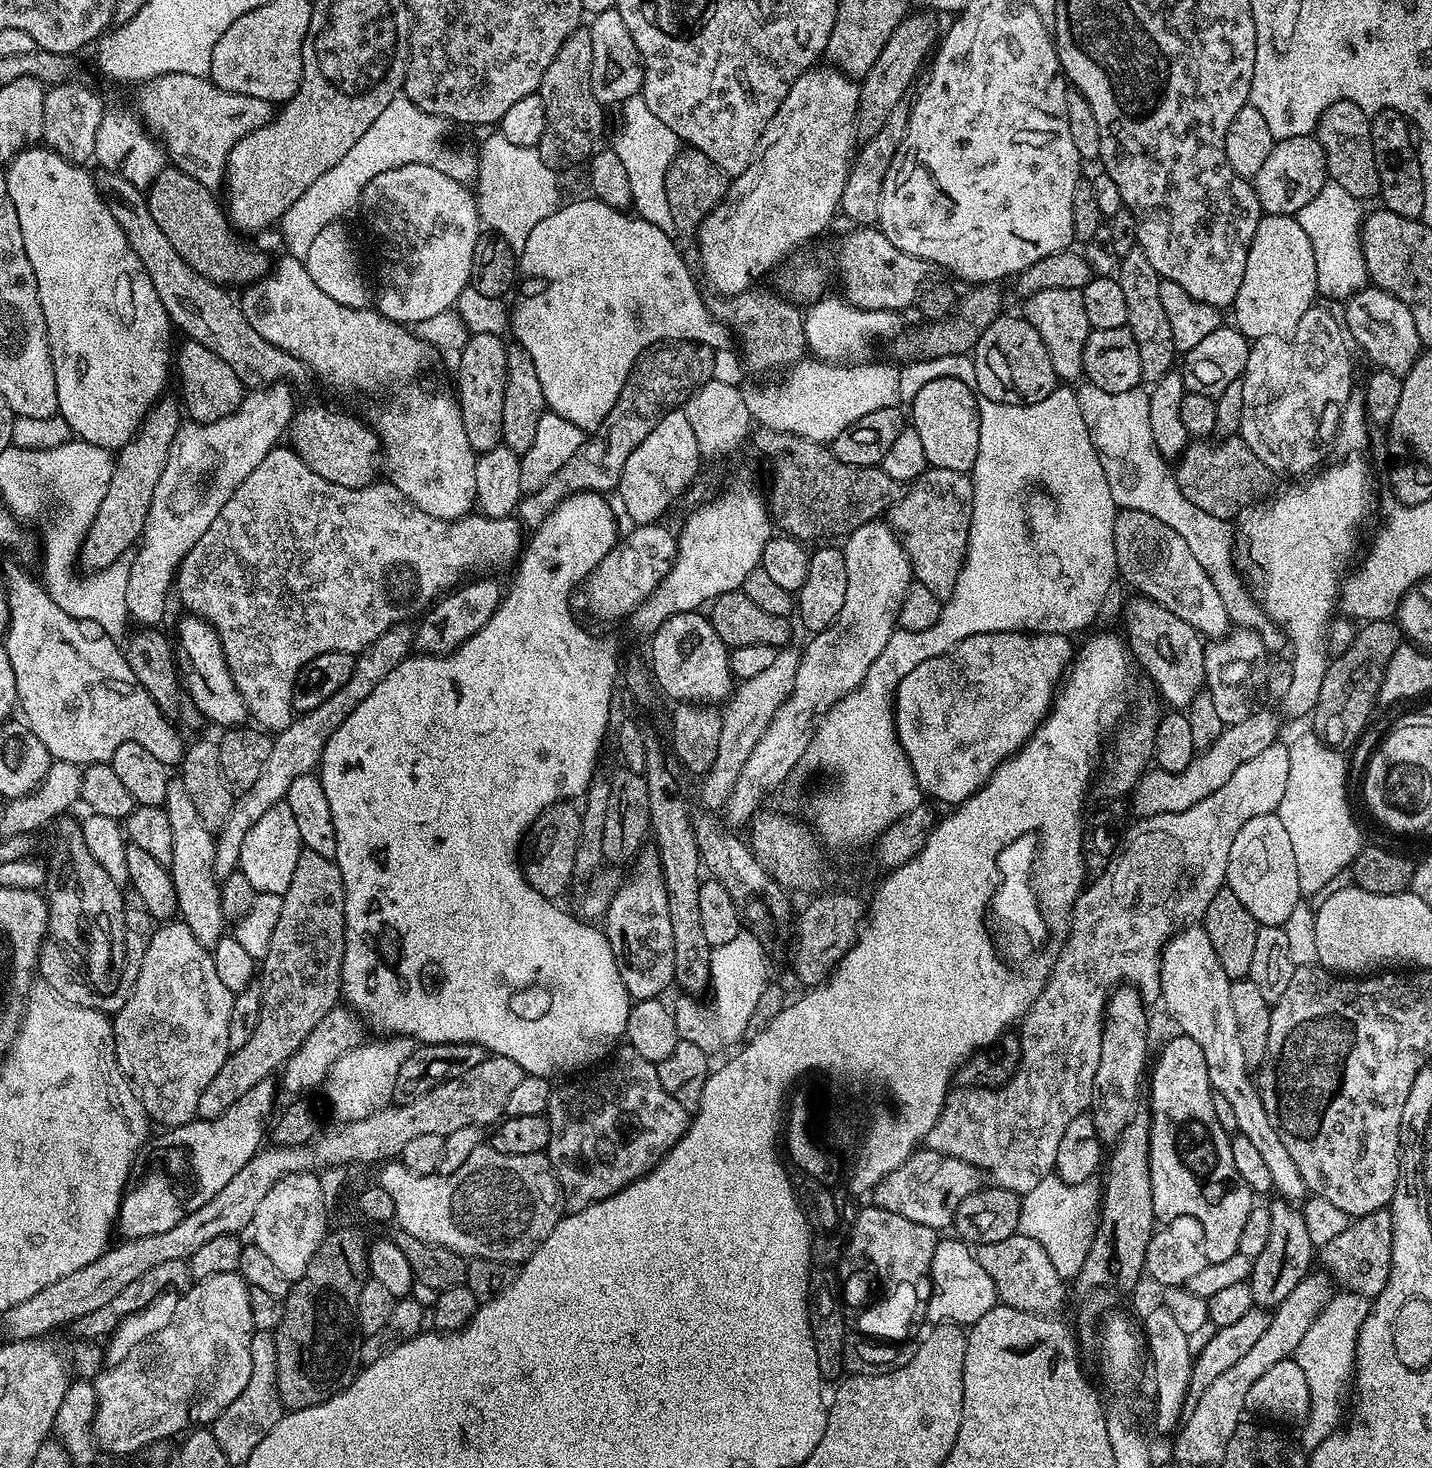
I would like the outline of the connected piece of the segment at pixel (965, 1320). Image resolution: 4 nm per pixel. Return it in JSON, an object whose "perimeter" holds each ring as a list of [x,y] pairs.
{"perimeter":[[[959,1238],[951,1239],[941,1239],[937,1243],[934,1250],[934,1258],[932,1259],[932,1270],[930,1273],[932,1293],[926,1296],[926,1304],[928,1300],[928,1320],[930,1322],[929,1325],[932,1326],[942,1324],[970,1326],[974,1322],[978,1322],[978,1318],[982,1318],[982,1314],[986,1314],[986,1310],[995,1308],[998,1303],[994,1282],[990,1282],[990,1274],[986,1274],[986,1270],[982,1270],[982,1266],[978,1266],[975,1251],[965,1244],[963,1240]]]}

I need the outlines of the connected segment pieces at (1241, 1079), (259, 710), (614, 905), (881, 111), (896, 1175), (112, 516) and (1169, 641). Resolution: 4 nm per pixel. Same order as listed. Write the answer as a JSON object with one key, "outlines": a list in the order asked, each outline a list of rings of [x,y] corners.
{"outlines":[[[[1203,927],[1182,928],[1164,945],[1164,951],[1160,953],[1162,1004],[1168,1007],[1173,1022],[1180,1027],[1177,1029],[1202,1046],[1202,1058],[1206,1058],[1206,1074],[1212,1083],[1212,1091],[1222,1094],[1222,1098],[1230,1102],[1236,1132],[1250,1138],[1262,1162],[1266,1162],[1275,1195],[1289,1202],[1300,1202],[1309,1195],[1309,1190],[1302,1182],[1302,1174],[1298,1174],[1298,1166],[1294,1166],[1294,1158],[1290,1158],[1286,1146],[1282,1146],[1282,1138],[1278,1138],[1274,1126],[1270,1126],[1270,1118],[1266,1118],[1266,1110],[1260,1104],[1253,1073],[1238,1039],[1238,1022],[1230,1003],[1231,985],[1232,981],[1226,970],[1222,970],[1222,962],[1218,962],[1218,954],[1214,954],[1214,946],[1210,946],[1210,938]]],[[[277,446],[270,450],[270,454],[266,454],[266,458],[262,458],[262,462],[258,462],[258,470],[254,470],[254,474],[250,474],[250,478],[246,478],[246,482],[242,482],[242,486],[238,486],[238,490],[234,490],[234,494],[230,498],[230,502],[226,502],[226,506],[222,506],[222,510],[218,510],[218,518],[214,518],[214,522],[210,522],[210,530],[206,530],[206,534],[202,534],[202,538],[198,538],[198,542],[194,542],[194,546],[190,550],[190,554],[186,554],[186,558],[182,561],[179,568],[176,570],[174,577],[174,592],[179,597],[183,607],[187,609],[193,616],[199,616],[211,624],[212,629],[218,634],[220,645],[224,651],[224,661],[232,677],[234,678],[234,686],[238,690],[238,694],[242,694],[244,704],[248,708],[248,715],[261,729],[267,730],[269,733],[275,734],[280,732],[286,726],[290,726],[293,718],[292,711],[292,695],[294,694],[294,682],[298,678],[298,674],[302,670],[302,666],[306,666],[306,662],[310,662],[314,658],[318,658],[318,654],[326,654],[327,652],[350,652],[359,654],[373,644],[375,640],[382,634],[386,634],[386,630],[390,630],[396,624],[403,624],[409,619],[408,615],[411,612],[417,614],[423,613],[441,595],[440,588],[451,589],[453,586],[461,583],[463,572],[476,572],[479,568],[508,568],[511,569],[517,563],[518,557],[522,552],[522,540],[520,544],[520,532],[522,526],[517,519],[505,518],[502,520],[492,520],[483,514],[469,514],[458,518],[457,520],[443,520],[442,518],[434,518],[434,514],[426,514],[426,510],[418,510],[418,506],[414,506],[400,493],[394,485],[387,482],[373,482],[367,484],[365,488],[351,488],[350,486],[334,486],[334,482],[326,482],[326,478],[322,478],[322,474],[314,474],[314,470],[310,470],[310,466],[306,466],[306,462],[302,462],[302,458],[298,453],[293,452],[291,447]]],[[[643,849],[634,860],[632,874],[623,879],[602,918],[604,933],[614,952],[615,964],[631,999],[661,997],[675,983],[674,934],[671,931],[669,894],[660,856],[655,849]]],[[[928,10],[909,11],[904,20],[898,22],[894,34],[890,34],[886,46],[882,46],[882,54],[878,54],[874,66],[870,66],[870,70],[859,81],[860,97],[856,111],[857,141],[863,142],[874,138],[874,134],[878,134],[882,126],[886,126],[886,118],[890,118],[894,106],[898,106],[905,99],[908,87],[912,83],[913,85],[917,83],[916,71],[920,67],[921,69],[925,67],[930,51],[938,40],[935,18],[937,17]]],[[[920,1150],[906,1158],[901,1168],[886,1174],[884,1180],[879,1180],[870,1196],[876,1199],[873,1200],[875,1207],[902,1214],[910,1218],[910,1222],[918,1222],[918,1226],[948,1230],[952,1228],[958,1206],[962,1206],[962,1198],[977,1191],[981,1187],[980,1180],[982,1174],[974,1166],[940,1152]]],[[[168,394],[157,400],[145,414],[130,442],[126,442],[115,453],[106,498],[102,498],[102,506],[98,506],[98,514],[94,514],[94,522],[88,527],[80,546],[78,564],[85,573],[100,572],[121,559],[125,555],[123,552],[128,547],[131,549],[144,532],[150,498],[154,498],[154,486],[158,486],[158,478],[162,478],[162,470],[166,470],[166,458],[170,458],[174,434],[182,423],[181,405],[177,397],[172,396]]],[[[1140,595],[1140,618],[1132,618],[1130,606],[1138,602],[1129,599],[1122,608],[1122,624],[1128,636],[1126,643],[1134,657],[1135,663],[1148,671],[1154,687],[1172,710],[1184,710],[1202,692],[1205,687],[1203,658],[1205,641],[1200,633],[1195,632],[1182,618],[1178,618],[1170,610],[1166,610],[1158,602]]]]}

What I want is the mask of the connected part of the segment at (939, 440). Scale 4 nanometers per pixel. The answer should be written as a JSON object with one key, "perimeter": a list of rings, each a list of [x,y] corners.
{"perimeter":[[[936,376],[916,392],[912,400],[910,427],[918,430],[929,465],[942,470],[971,473],[978,458],[980,405],[973,385],[956,376]]]}

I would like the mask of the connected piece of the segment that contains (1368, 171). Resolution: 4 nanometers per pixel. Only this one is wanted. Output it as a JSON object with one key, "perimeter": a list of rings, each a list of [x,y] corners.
{"perimeter":[[[1355,99],[1339,100],[1331,104],[1316,123],[1316,140],[1325,151],[1327,179],[1342,186],[1347,193],[1361,202],[1379,197],[1380,183],[1378,170],[1374,166],[1374,146],[1372,145],[1372,122],[1369,113],[1364,113],[1356,105]]]}

